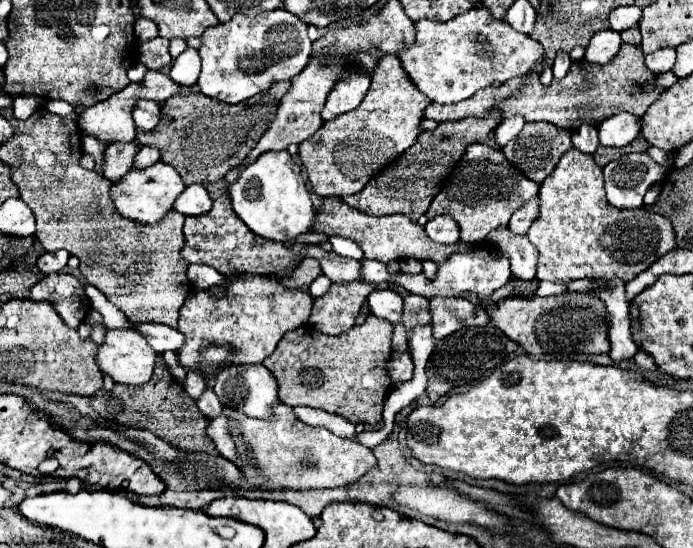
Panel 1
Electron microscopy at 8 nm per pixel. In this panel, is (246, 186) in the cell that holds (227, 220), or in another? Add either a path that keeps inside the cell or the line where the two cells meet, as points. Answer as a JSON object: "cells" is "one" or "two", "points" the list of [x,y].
{"cells":"two","points":[[227,192],[231,198],[233,211],[248,226],[249,231],[266,240],[291,246]]}

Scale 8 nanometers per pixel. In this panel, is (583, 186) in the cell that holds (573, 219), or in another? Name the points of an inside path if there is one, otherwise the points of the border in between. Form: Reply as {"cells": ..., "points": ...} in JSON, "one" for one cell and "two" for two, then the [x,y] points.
{"cells":"one","points":[[584,204]]}

